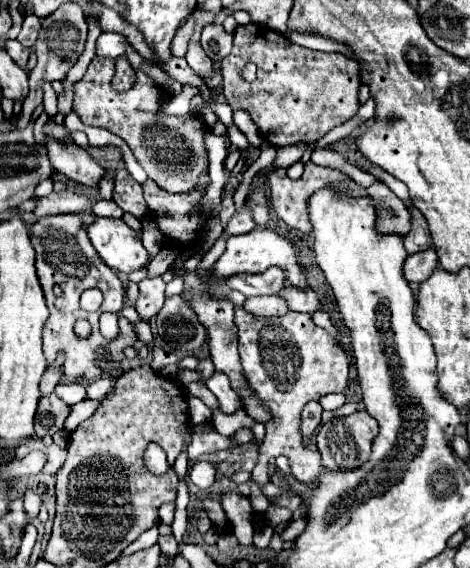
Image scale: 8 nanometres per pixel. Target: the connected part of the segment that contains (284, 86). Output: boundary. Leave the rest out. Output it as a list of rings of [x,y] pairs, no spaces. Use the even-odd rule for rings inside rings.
[[[258,23],[240,25],[234,33],[234,49],[220,63],[220,73],[224,79],[224,95],[232,109],[246,109],[252,115],[252,121],[260,129],[262,137],[276,147],[294,145],[298,141],[316,141],[326,135],[336,125],[342,125],[360,109],[358,93],[360,93],[360,69],[354,59],[348,59],[342,53],[324,53],[312,51],[300,45],[294,45],[282,33],[262,27]],[[248,63],[256,63],[258,77],[248,83],[242,79],[242,69]]]

